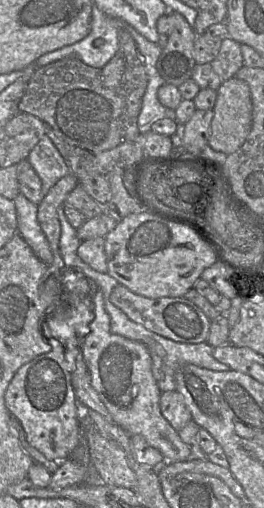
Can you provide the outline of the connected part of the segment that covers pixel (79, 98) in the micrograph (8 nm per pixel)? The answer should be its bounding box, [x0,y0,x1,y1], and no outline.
[18,32,147,176]

